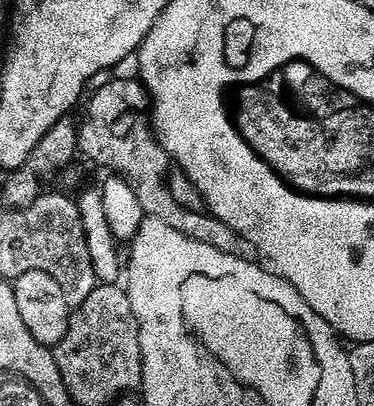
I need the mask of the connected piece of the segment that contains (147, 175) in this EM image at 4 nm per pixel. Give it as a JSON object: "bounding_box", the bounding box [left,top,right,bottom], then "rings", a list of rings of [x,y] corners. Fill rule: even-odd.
{"bounding_box":[77,77,259,262],"rings":[[[132,77],[129,80],[102,81],[93,95],[88,95],[84,103],[85,115],[79,118],[77,128],[77,149],[80,157],[94,162],[97,166],[120,176],[135,192],[146,218],[154,218],[167,228],[175,228],[187,240],[199,240],[199,244],[211,244],[218,252],[227,252],[227,256],[235,256],[239,260],[257,262],[259,255],[251,240],[243,240],[235,228],[227,228],[227,224],[208,213],[196,214],[187,212],[187,208],[179,208],[179,200],[171,196],[169,176],[171,159],[169,153],[159,144],[157,133],[151,121],[151,103],[149,92],[144,82]]]}

